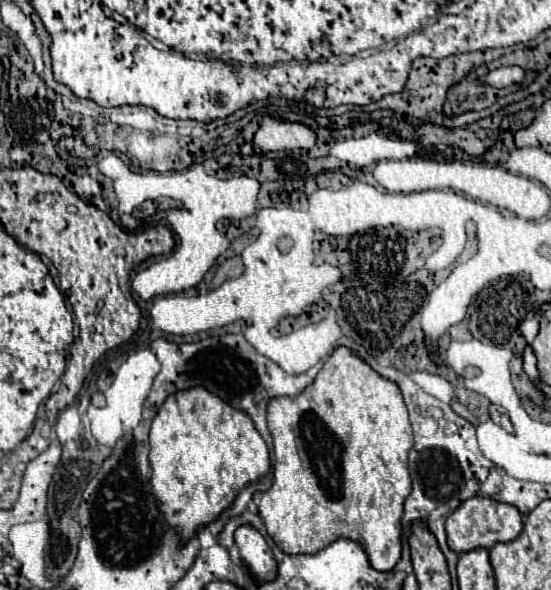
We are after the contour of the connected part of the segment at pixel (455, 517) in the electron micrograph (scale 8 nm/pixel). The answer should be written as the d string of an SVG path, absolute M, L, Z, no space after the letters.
M475 496L465 500L445 522L445 532L447 532L447 542L449 548L459 554L459 552L469 552L475 548L491 548L497 542L511 542L513 538L519 536L523 528L523 516L515 506L501 504L493 498L485 496Z

